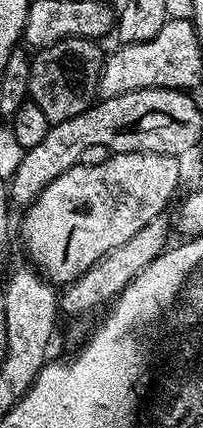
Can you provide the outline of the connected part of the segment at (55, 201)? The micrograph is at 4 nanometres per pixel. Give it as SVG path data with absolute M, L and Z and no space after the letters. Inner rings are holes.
M112 153L105 163L100 165L75 165L69 171L57 175L49 187L37 195L32 205L26 206L23 226L17 233L23 236L23 249L31 256L34 266L55 287L66 287L75 281L97 259L101 259L113 247L129 243L145 223L160 216L171 201L175 188L179 185L179 164L176 158L164 153Z

